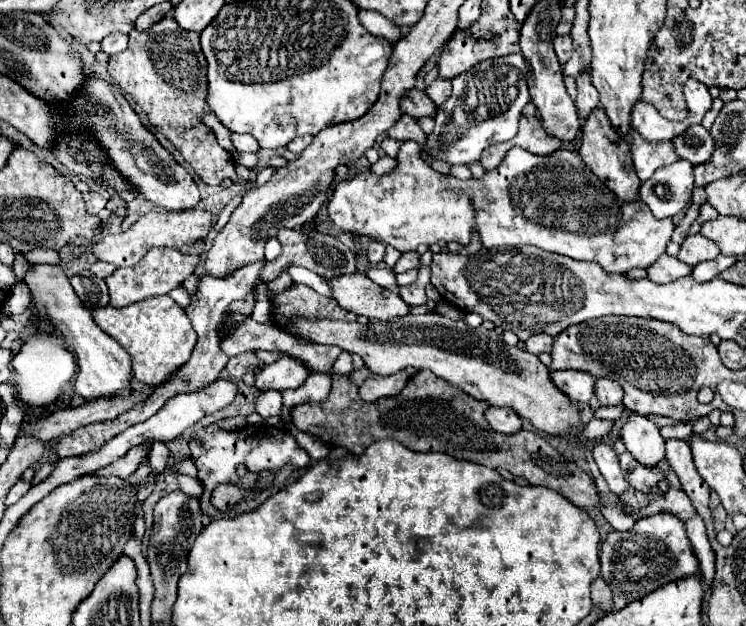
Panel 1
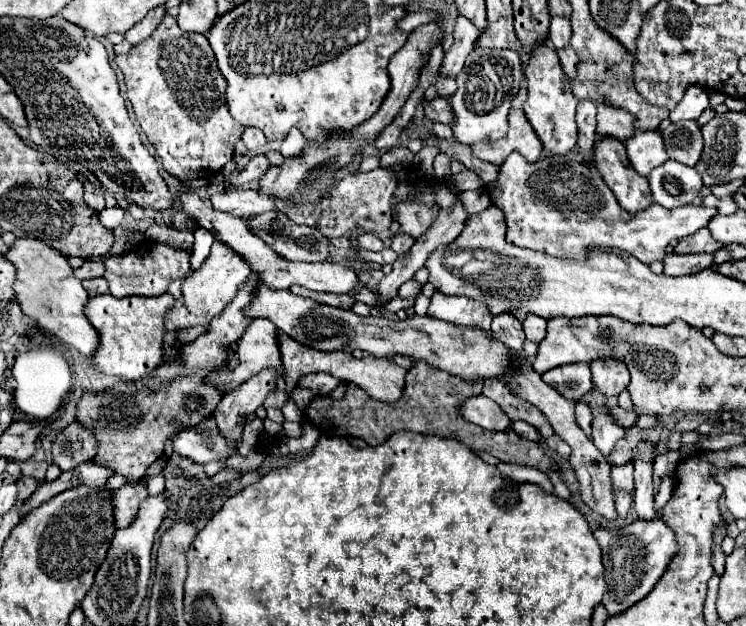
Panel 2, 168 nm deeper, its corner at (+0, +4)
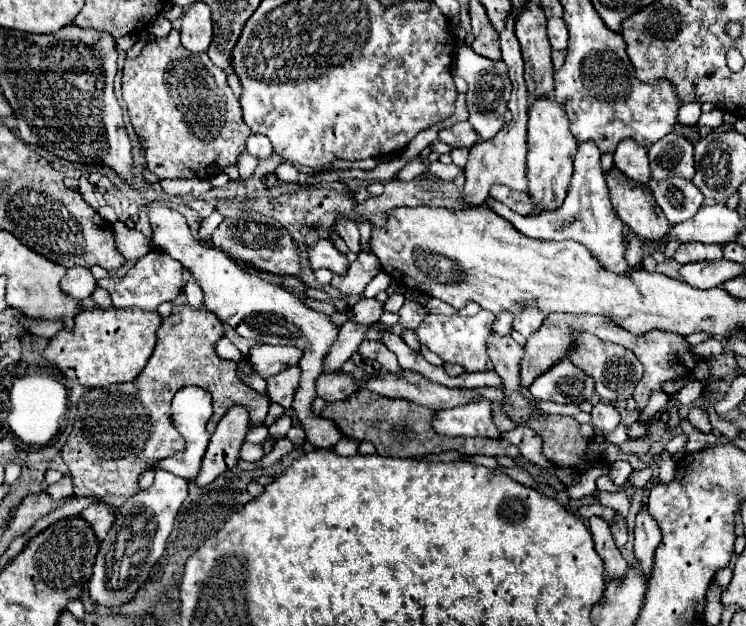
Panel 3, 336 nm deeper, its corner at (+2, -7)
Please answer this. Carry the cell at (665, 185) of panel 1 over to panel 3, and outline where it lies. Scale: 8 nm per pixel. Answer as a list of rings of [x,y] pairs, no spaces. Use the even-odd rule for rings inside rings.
[[[679,176],[669,180],[651,180],[649,188],[671,224],[693,218],[703,204],[703,194],[695,188],[695,184]]]

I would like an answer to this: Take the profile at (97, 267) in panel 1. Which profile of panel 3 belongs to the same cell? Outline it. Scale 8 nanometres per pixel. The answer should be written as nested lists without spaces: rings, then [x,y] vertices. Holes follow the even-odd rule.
[[[73,266],[67,270],[67,274],[61,280],[61,288],[63,292],[67,292],[69,296],[73,296],[75,300],[85,300],[93,294],[97,282],[93,278],[93,274],[87,268],[81,266]]]

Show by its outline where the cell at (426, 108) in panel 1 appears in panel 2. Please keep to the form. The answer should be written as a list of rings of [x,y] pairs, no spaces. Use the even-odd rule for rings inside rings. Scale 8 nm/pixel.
[[[437,97],[433,101],[425,101],[423,103],[423,115],[433,123],[445,123],[445,125],[453,125],[455,123],[453,109],[451,109],[451,105],[449,105],[449,101],[445,97]]]

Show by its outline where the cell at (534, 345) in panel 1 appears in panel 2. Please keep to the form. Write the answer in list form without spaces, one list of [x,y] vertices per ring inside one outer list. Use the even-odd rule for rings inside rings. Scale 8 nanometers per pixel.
[[[529,313],[523,321],[523,331],[527,335],[529,341],[539,343],[545,337],[545,319],[543,317],[535,317],[533,313]]]

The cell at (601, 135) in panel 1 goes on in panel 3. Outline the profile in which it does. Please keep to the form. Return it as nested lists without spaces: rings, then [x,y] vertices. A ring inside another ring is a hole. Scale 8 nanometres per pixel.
[[[615,166],[607,172],[607,188],[615,214],[639,238],[661,240],[667,234],[669,222],[661,210],[657,212],[657,204],[649,188],[635,180],[629,180]]]

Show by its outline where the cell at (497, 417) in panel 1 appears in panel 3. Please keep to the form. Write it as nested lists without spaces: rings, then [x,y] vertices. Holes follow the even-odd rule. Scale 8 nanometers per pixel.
[[[481,400],[451,410],[439,410],[433,418],[433,428],[445,436],[481,436],[499,438],[499,430],[491,418],[491,402]]]

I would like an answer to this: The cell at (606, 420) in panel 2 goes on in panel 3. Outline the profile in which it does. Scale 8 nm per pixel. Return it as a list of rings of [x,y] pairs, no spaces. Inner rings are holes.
[[[599,402],[591,410],[591,426],[595,432],[607,436],[619,426],[619,412],[615,410],[613,404]]]

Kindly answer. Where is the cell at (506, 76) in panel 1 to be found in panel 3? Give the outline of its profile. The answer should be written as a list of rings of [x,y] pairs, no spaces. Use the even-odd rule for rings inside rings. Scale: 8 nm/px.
[[[457,46],[453,76],[461,76],[469,86],[465,94],[469,124],[473,126],[473,130],[481,140],[491,140],[503,126],[503,114],[507,110],[507,102],[511,96],[511,80],[509,80],[507,64],[503,60],[489,60],[485,56],[477,56],[477,52],[473,52],[467,46]]]

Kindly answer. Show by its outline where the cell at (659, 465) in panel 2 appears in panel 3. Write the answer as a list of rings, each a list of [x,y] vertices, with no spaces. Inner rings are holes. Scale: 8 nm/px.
[[[651,468],[637,470],[637,472],[633,472],[633,476],[631,476],[631,484],[633,484],[635,488],[645,488],[651,480],[653,480],[653,470],[651,470]]]

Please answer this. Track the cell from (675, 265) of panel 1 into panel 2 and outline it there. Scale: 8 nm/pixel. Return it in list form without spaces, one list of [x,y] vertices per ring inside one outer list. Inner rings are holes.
[[[671,253],[663,259],[665,265],[665,273],[667,275],[695,275],[703,269],[711,269],[715,267],[713,255],[711,253],[695,253],[695,255],[677,255]]]

